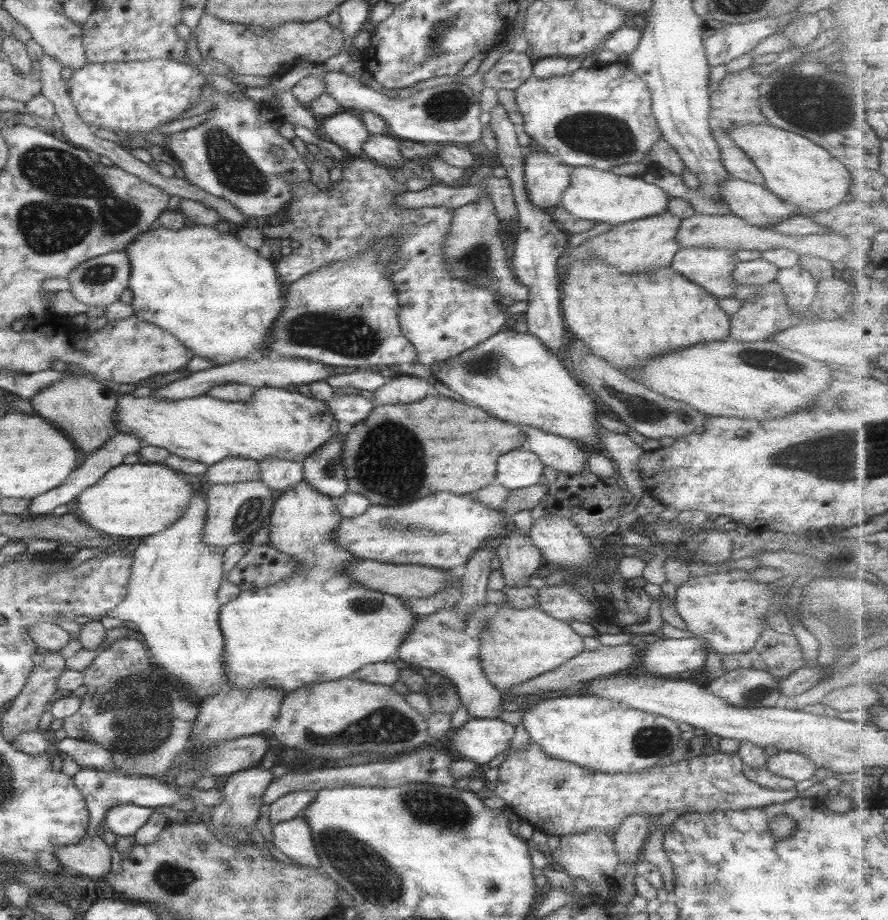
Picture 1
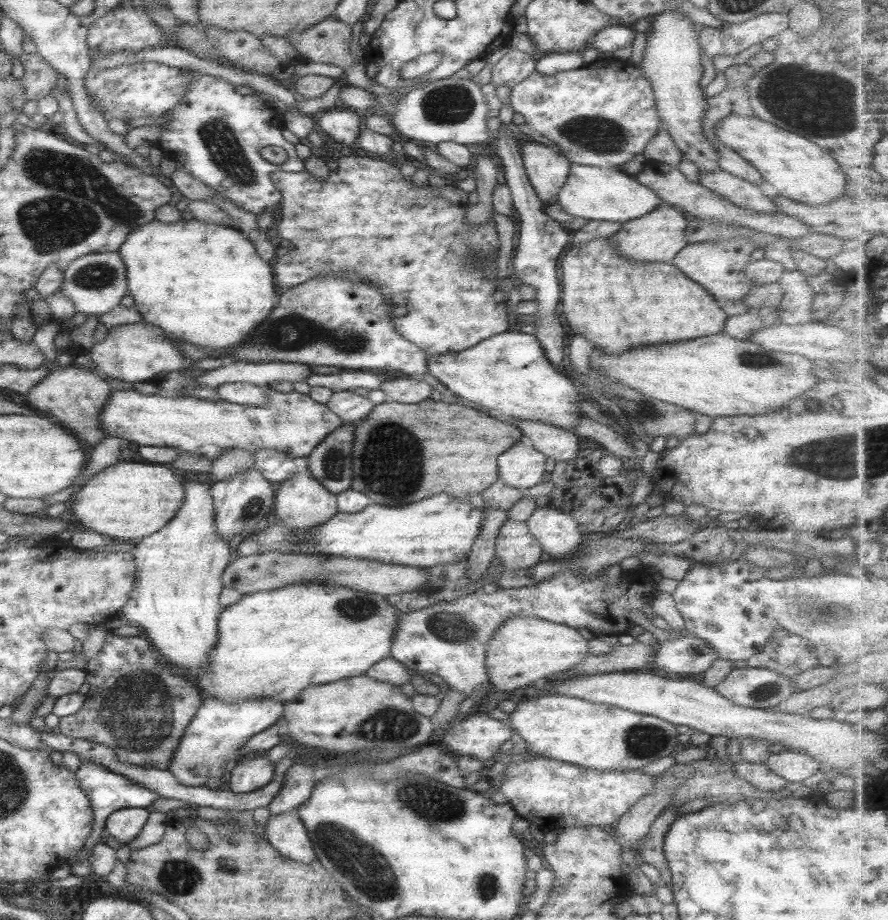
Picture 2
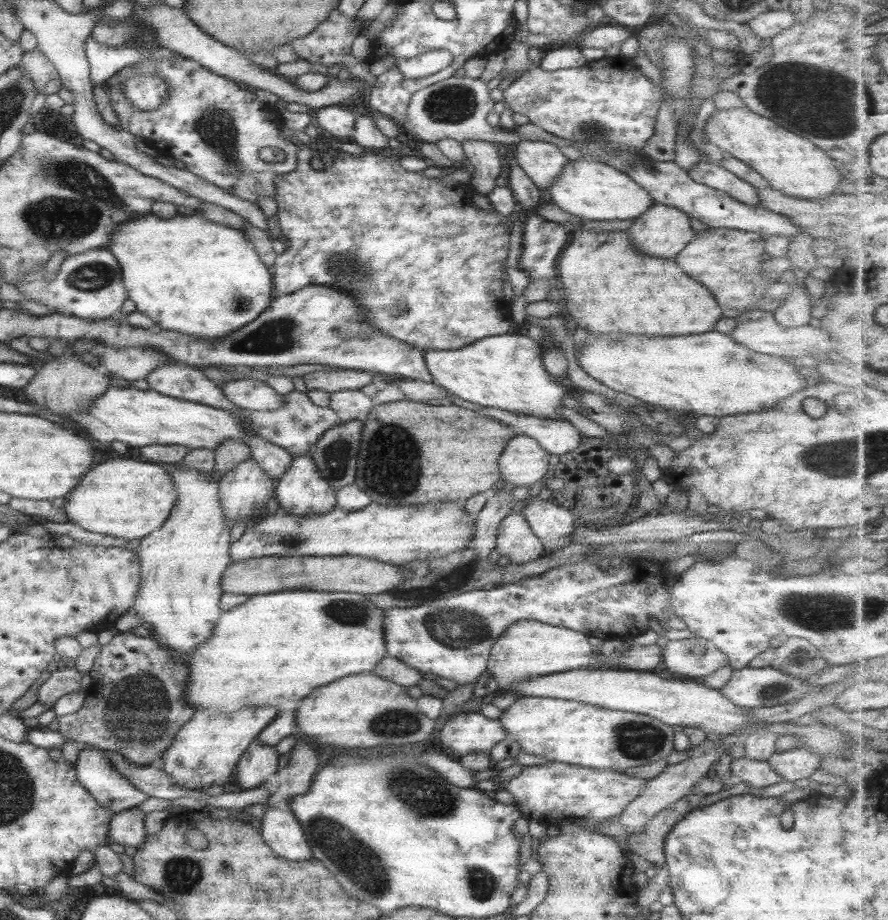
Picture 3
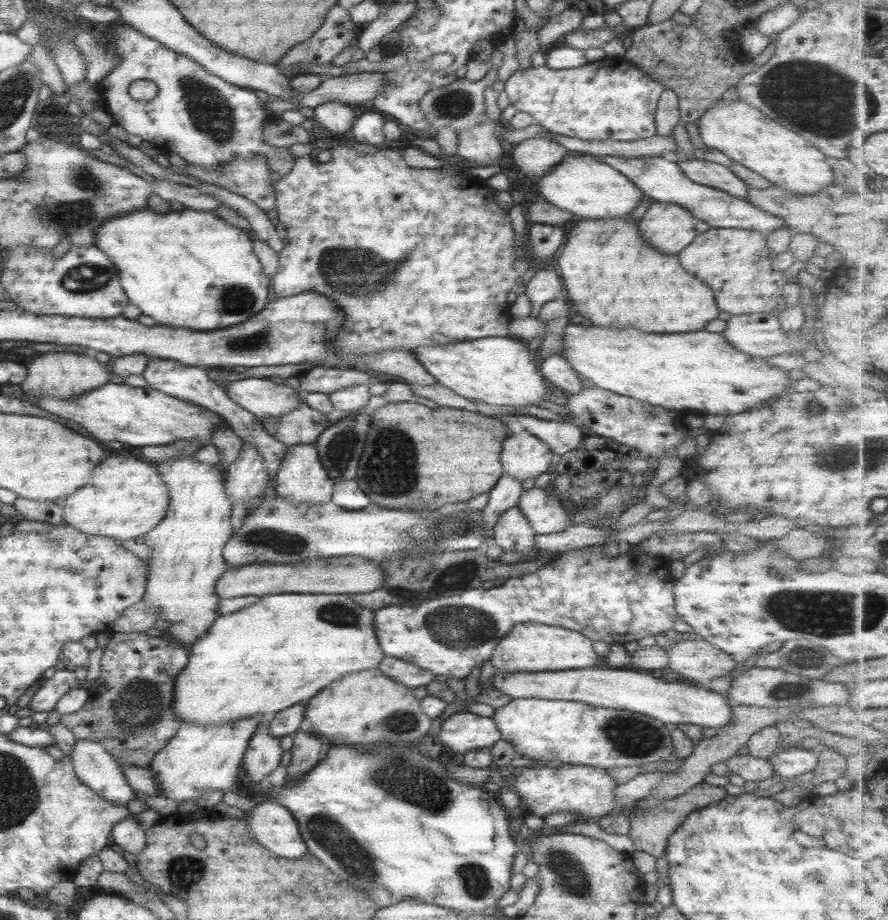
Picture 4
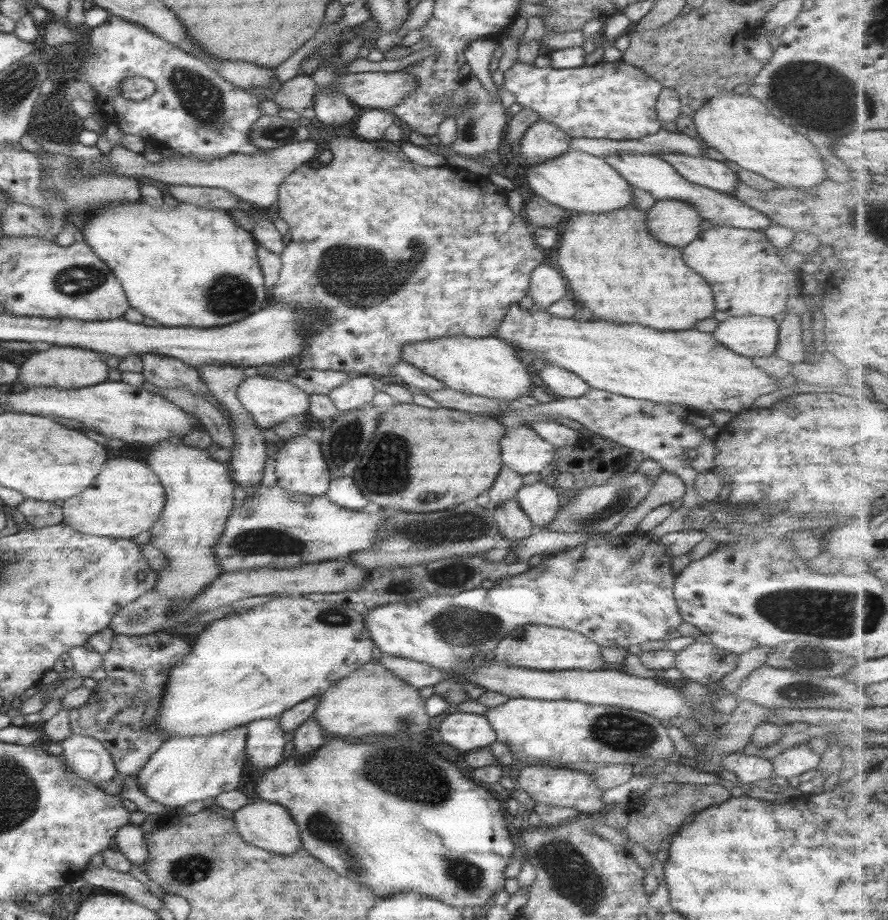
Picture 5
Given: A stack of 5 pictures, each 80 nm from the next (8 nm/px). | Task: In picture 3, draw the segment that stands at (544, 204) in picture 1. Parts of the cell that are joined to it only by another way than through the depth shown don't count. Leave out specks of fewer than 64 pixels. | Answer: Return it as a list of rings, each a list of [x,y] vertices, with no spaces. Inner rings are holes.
[[[521,141],[514,147],[516,163],[539,190],[549,188],[569,161],[557,146],[548,142]]]

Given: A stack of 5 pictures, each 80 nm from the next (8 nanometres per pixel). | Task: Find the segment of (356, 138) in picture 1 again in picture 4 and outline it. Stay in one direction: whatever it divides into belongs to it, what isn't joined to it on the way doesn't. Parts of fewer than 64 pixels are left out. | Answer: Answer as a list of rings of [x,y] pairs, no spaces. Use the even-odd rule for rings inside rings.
[[[325,103],[313,109],[312,118],[331,134],[347,135],[356,117],[349,105],[344,103]]]

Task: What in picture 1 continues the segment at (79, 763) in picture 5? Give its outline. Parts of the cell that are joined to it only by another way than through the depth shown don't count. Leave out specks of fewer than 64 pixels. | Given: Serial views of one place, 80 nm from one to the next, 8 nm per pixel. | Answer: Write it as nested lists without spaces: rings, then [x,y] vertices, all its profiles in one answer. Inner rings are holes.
[[[80,768],[70,779],[78,788],[81,796],[84,798],[88,812],[88,822],[85,829],[85,835],[92,837],[99,836],[101,822],[106,812],[118,804],[132,804],[145,808],[157,808],[157,806],[171,806],[179,800],[187,800],[177,789],[165,786],[156,777],[125,776],[117,773],[115,770],[105,772],[89,768]]]

